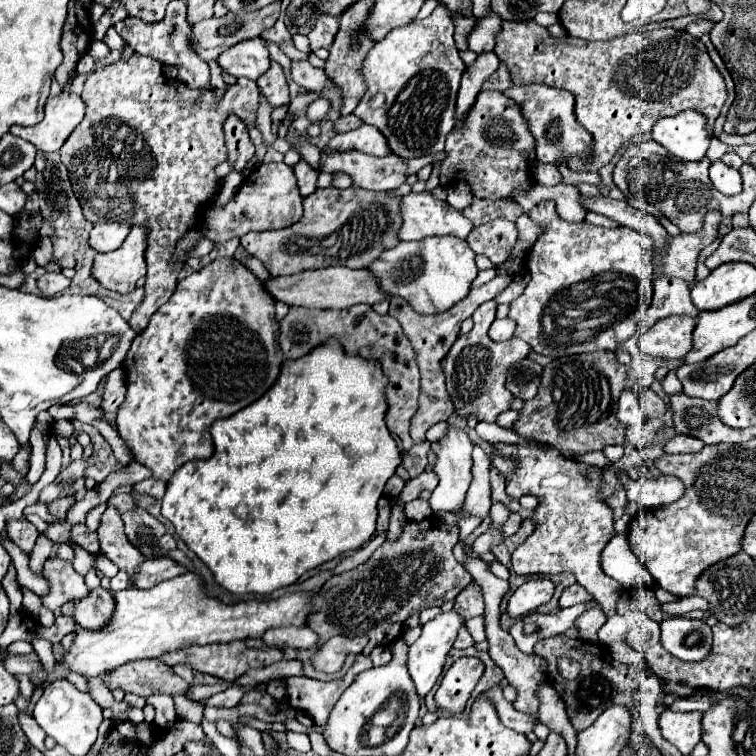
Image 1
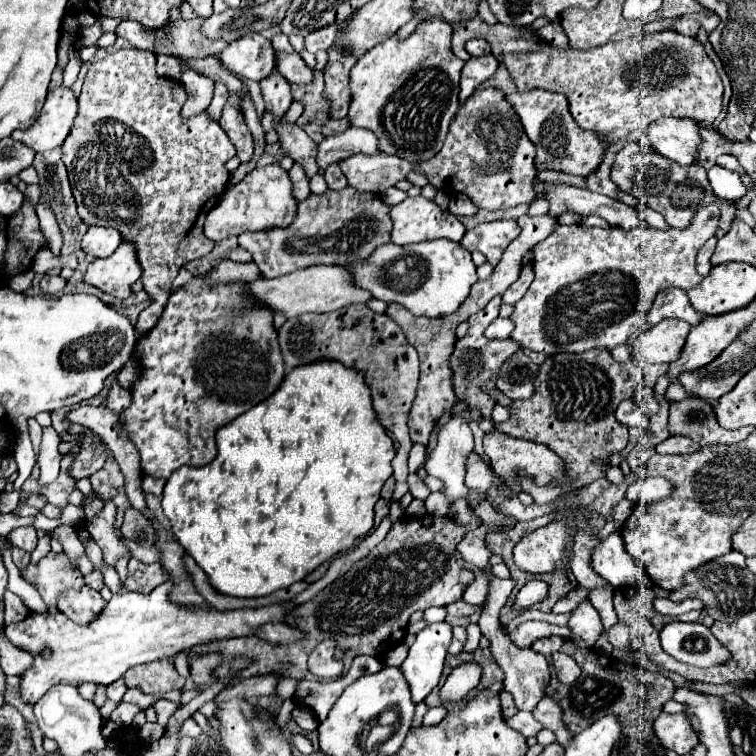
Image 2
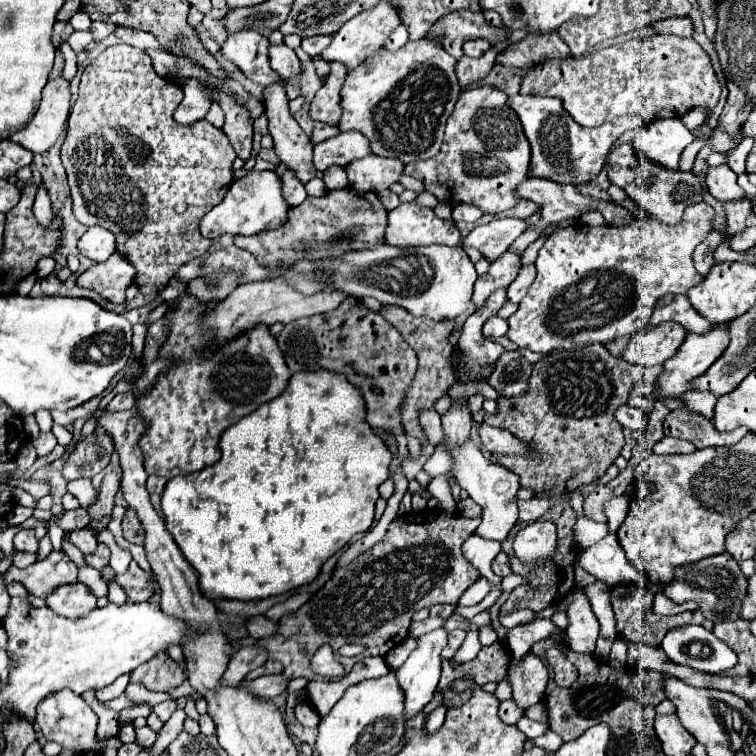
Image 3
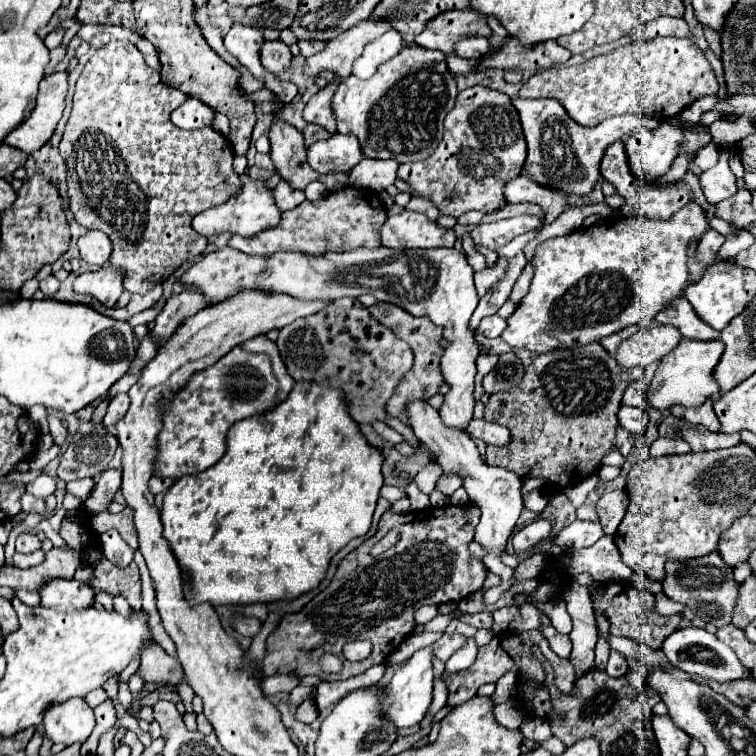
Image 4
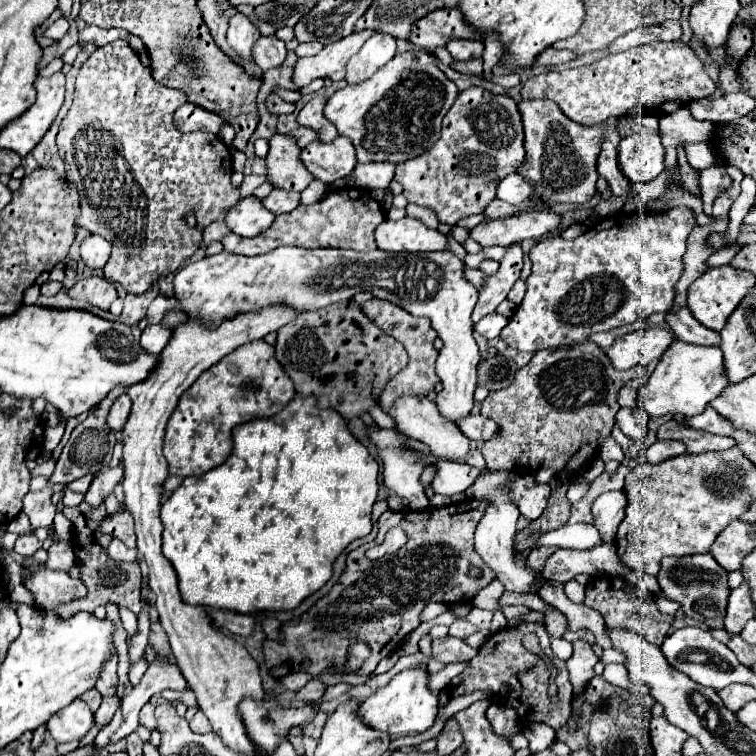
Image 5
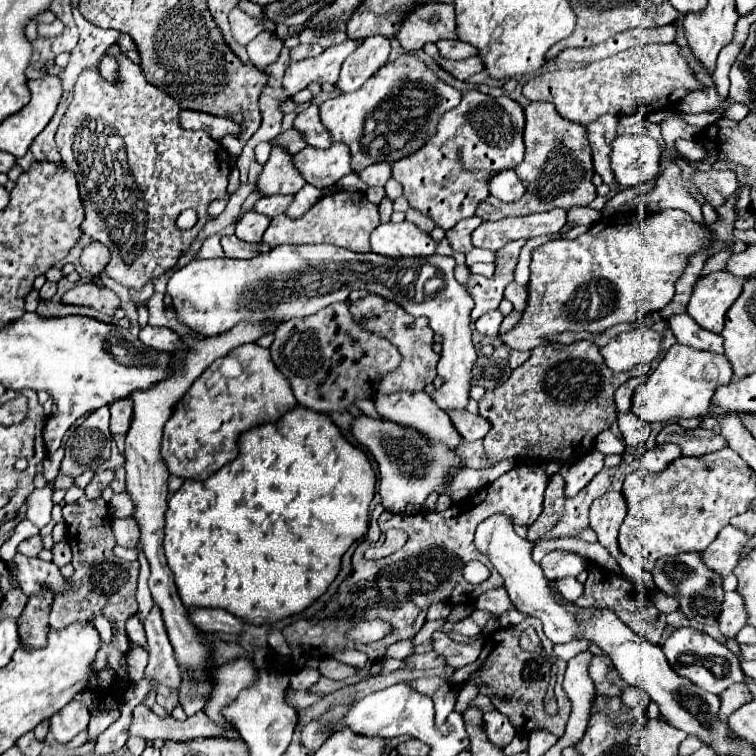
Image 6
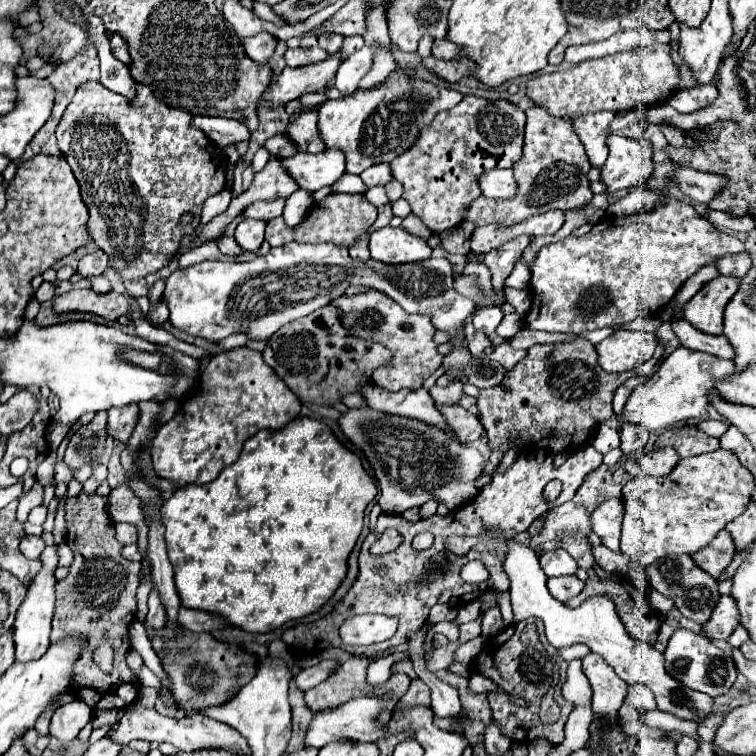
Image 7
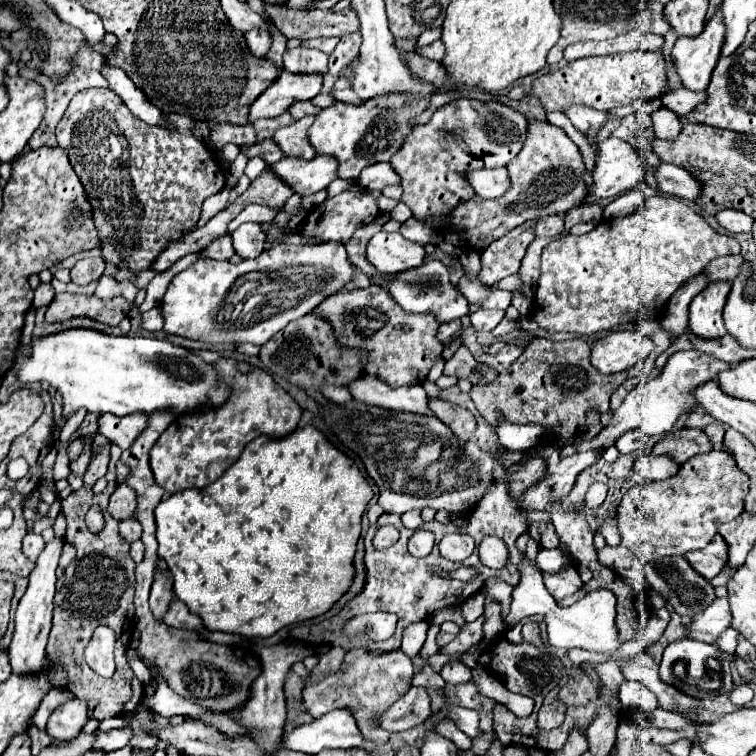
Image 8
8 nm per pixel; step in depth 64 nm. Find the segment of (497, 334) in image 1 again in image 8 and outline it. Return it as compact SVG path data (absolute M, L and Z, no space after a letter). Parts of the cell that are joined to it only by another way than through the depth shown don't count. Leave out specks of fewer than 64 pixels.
M478 310L470 314L470 322L474 330L494 330L502 318L504 318L504 310Z

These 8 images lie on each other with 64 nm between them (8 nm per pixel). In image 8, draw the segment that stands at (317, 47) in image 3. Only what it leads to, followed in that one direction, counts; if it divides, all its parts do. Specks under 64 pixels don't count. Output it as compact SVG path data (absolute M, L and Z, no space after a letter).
M298 46L284 52L284 68L292 74L326 74L328 56L320 50Z

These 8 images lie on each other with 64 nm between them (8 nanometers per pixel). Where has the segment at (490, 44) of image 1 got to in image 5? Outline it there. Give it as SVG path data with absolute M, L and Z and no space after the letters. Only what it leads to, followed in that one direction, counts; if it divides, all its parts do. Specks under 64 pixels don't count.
M448 40L444 46L450 56L454 60L472 60L472 58L480 58L484 44L476 42L476 40Z

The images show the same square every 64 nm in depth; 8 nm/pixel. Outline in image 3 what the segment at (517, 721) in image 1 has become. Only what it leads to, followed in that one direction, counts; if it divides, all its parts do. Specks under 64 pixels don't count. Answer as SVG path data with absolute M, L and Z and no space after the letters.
M522 716L516 726L518 726L518 730L522 730L530 740L542 736L542 734L548 730L548 724L546 724L546 722L534 722L534 720L526 718L526 716Z

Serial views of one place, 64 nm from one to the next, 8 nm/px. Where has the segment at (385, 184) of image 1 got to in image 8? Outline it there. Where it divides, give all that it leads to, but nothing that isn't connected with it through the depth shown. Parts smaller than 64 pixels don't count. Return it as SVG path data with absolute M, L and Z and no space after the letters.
M380 162L364 168L364 172L358 178L358 184L368 190L382 190L388 184L400 184L400 176L390 166L390 162Z

